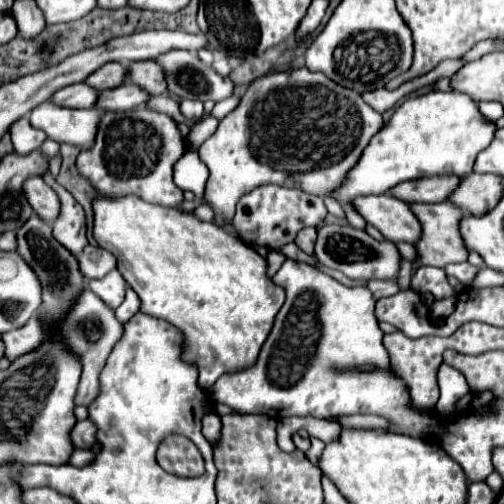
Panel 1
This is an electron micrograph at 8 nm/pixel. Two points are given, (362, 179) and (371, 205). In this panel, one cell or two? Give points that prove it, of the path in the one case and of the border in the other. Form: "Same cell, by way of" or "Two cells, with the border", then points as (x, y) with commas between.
Two cells, with the border (366, 223), (364, 221), (363, 215), (359, 214), (358, 209), (355, 208), (354, 201), (357, 198), (363, 196), (383, 195), (389, 193)

